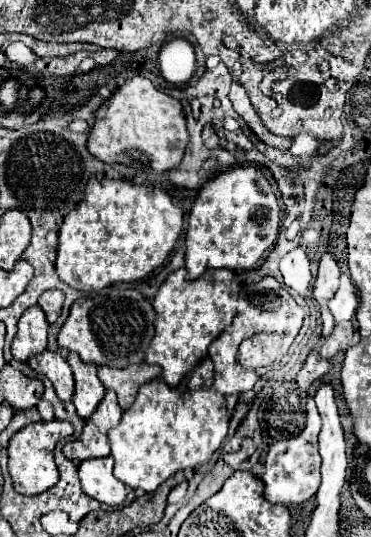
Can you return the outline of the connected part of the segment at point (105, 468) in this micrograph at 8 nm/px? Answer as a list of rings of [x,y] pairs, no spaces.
[[[112,457],[86,459],[78,467],[78,475],[80,475],[82,489],[88,497],[92,497],[100,503],[112,505],[112,507],[120,507],[122,501],[126,499],[128,491],[122,481],[114,479],[112,467],[114,467]]]

